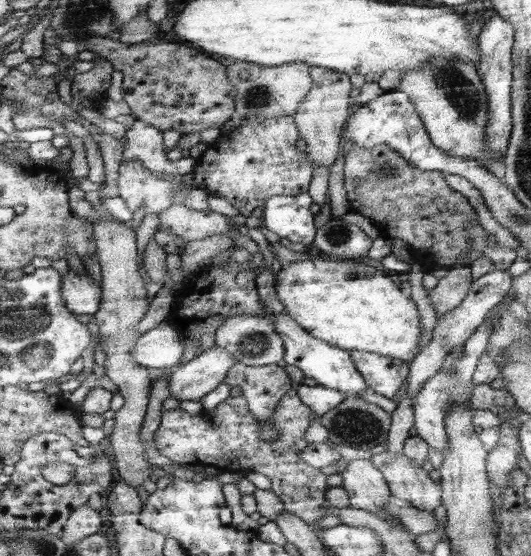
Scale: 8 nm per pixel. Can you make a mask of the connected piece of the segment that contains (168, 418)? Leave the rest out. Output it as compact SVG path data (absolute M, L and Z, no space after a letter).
M290 389L282 397L275 411L274 415L271 416L270 424L279 431L279 436L274 441L264 441L261 435L261 423L251 414L247 399L244 399L244 397L237 393L232 394L209 412L204 409L198 415L192 415L179 406L174 410L164 410L160 425L155 431L155 438L158 441L157 449L162 456L168 457L168 459L176 462L176 464L206 465L214 466L216 469L226 472L245 474L256 472L266 475L270 479L270 490L282 501L284 510L297 515L308 525L311 525L315 536L320 538L324 529L318 525L318 521L328 513L326 511L326 491L328 491L326 475L319 469L304 463L298 455L298 451L307 449L310 444L309 441L304 439L304 434L311 424L311 409L298 398L297 391Z

